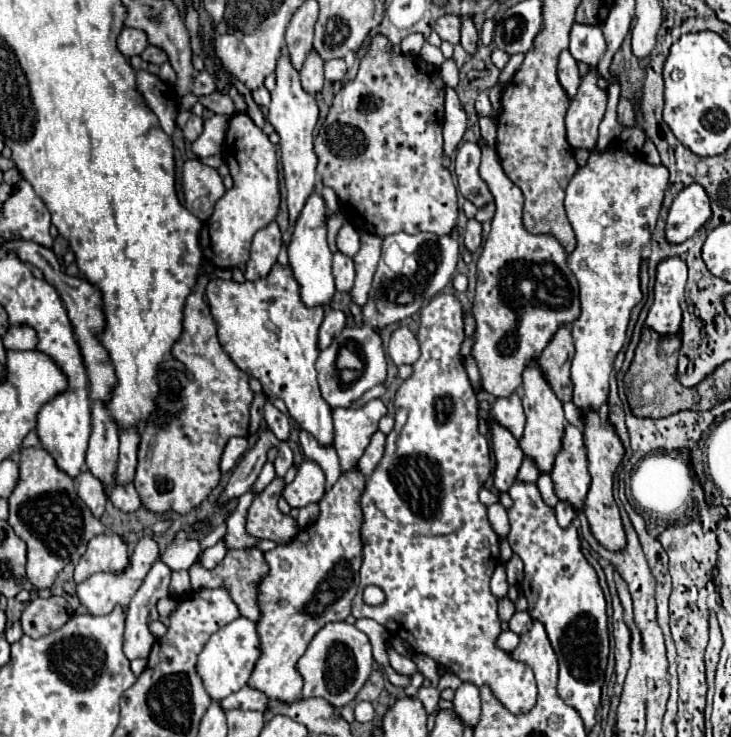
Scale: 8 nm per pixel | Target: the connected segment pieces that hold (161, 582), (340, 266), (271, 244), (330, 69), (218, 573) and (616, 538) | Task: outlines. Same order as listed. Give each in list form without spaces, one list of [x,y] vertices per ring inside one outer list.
[[[157,559],[149,573],[145,575],[139,591],[133,595],[129,609],[127,609],[127,623],[125,623],[125,655],[127,659],[147,659],[151,645],[155,643],[155,637],[151,635],[147,627],[147,617],[151,607],[157,605],[159,599],[169,595],[169,581],[171,581],[171,569]]]
[[[337,251],[333,255],[333,277],[335,277],[335,285],[339,293],[351,293],[353,281],[355,281],[353,259]]]
[[[269,223],[267,227],[259,229],[253,237],[251,245],[251,259],[247,263],[245,279],[255,281],[267,277],[271,267],[277,263],[277,255],[281,251],[281,233],[277,223]]]
[[[331,59],[325,63],[325,79],[327,81],[341,81],[347,73],[347,65],[343,59]]]
[[[229,549],[225,559],[213,569],[213,571],[207,571],[203,569],[203,565],[193,565],[189,569],[189,575],[191,575],[191,585],[193,585],[193,591],[201,591],[201,589],[215,589],[215,587],[227,587],[231,599],[235,601],[239,613],[251,621],[257,621],[259,619],[259,607],[257,607],[257,585],[261,581],[261,577],[267,573],[267,563],[263,559],[263,553],[259,549],[245,549],[245,551],[239,551],[239,549]]]
[[[597,411],[587,413],[583,433],[585,433],[587,463],[589,463],[589,473],[591,473],[591,487],[589,487],[589,493],[585,499],[585,515],[589,519],[591,533],[607,551],[623,551],[623,547],[627,545],[627,537],[625,537],[625,529],[621,523],[619,507],[617,507],[617,503],[613,499],[613,491],[611,491],[615,469],[619,467],[623,453],[625,453],[623,443],[619,441],[613,425],[607,419],[601,419],[601,415]]]

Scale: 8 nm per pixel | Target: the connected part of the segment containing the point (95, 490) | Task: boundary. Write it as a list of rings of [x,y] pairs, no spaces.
[[[83,471],[77,479],[75,479],[79,497],[83,499],[83,503],[87,503],[89,511],[99,519],[105,513],[105,503],[107,503],[107,495],[103,493],[103,485],[99,479],[95,479],[89,471]]]

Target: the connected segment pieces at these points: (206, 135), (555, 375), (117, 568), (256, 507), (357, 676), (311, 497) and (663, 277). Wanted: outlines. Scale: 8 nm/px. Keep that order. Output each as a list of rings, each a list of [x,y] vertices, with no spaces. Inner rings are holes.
[[[213,115],[211,119],[205,121],[203,133],[193,141],[193,153],[197,157],[217,155],[221,151],[223,141],[225,141],[227,121],[229,121],[229,117],[225,117],[225,115]]]
[[[561,327],[539,357],[539,369],[543,371],[553,393],[563,403],[571,401],[571,395],[573,395],[573,383],[569,379],[573,353],[575,353],[575,347],[571,339],[571,331],[569,327]]]
[[[97,535],[89,541],[85,555],[75,565],[75,583],[85,581],[93,573],[111,571],[121,573],[129,563],[127,545],[121,535]]]
[[[275,477],[263,493],[259,493],[247,515],[247,531],[259,539],[271,539],[275,543],[289,543],[297,533],[297,523],[291,515],[283,515],[277,507],[277,499],[283,491],[283,479]]]
[[[345,621],[341,623],[327,623],[317,635],[311,639],[305,655],[297,663],[297,671],[303,677],[303,699],[321,697],[329,701],[333,707],[349,705],[361,687],[365,685],[371,673],[371,643],[365,633],[361,633],[355,625]]]
[[[303,461],[291,485],[285,487],[285,499],[291,507],[317,503],[325,493],[325,475],[315,461]]]
[[[669,257],[657,267],[655,301],[649,309],[645,325],[659,337],[681,333],[681,299],[685,293],[687,265],[679,257]]]

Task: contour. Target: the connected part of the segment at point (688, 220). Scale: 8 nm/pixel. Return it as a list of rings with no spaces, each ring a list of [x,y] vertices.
[[[693,183],[675,197],[667,217],[665,239],[669,243],[683,243],[693,233],[697,233],[709,217],[711,217],[709,197],[701,185]]]

